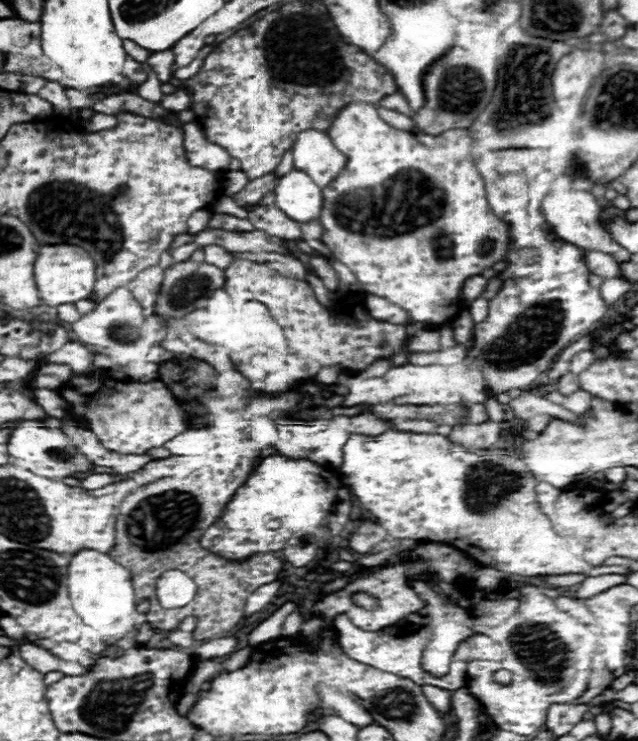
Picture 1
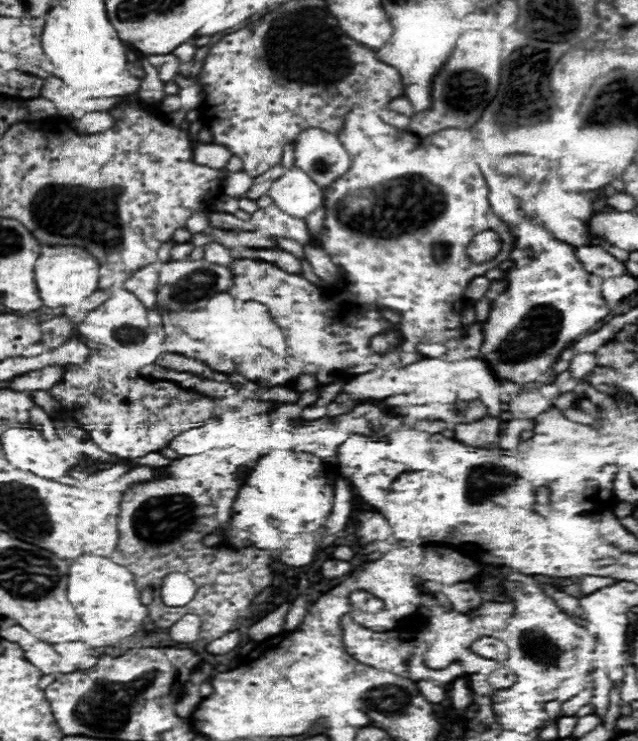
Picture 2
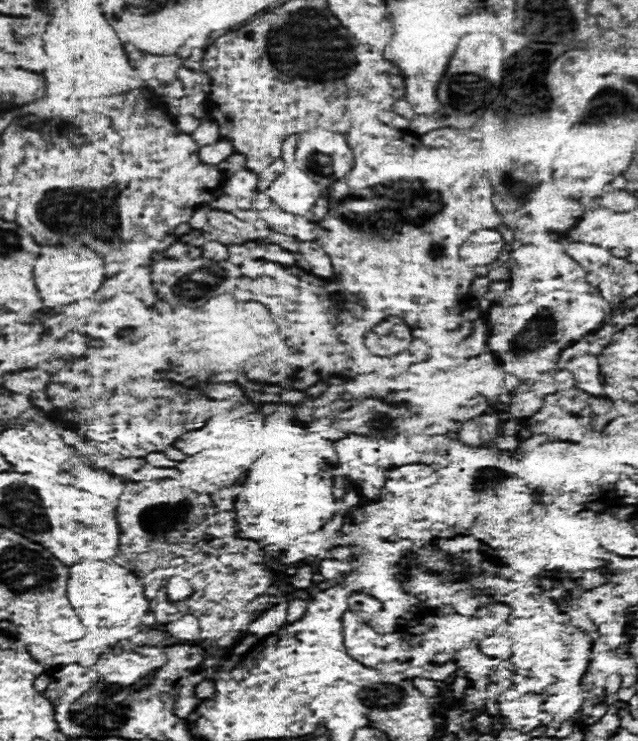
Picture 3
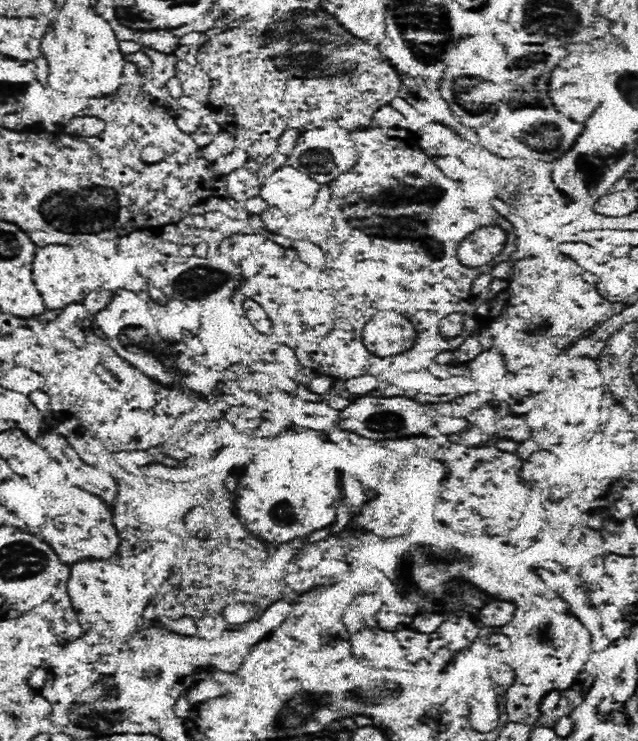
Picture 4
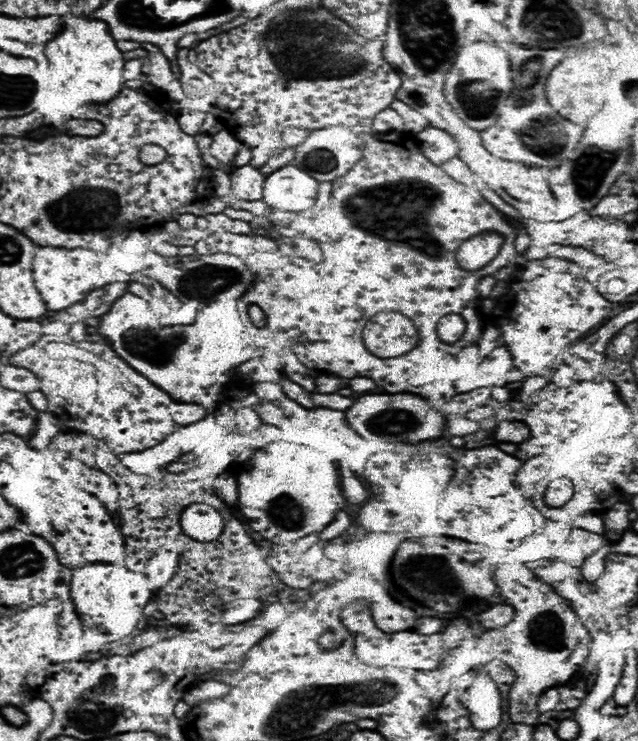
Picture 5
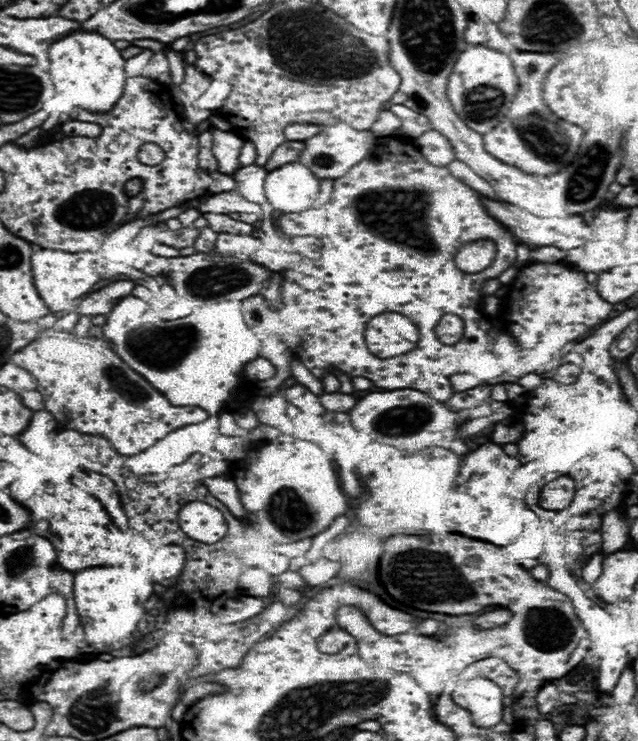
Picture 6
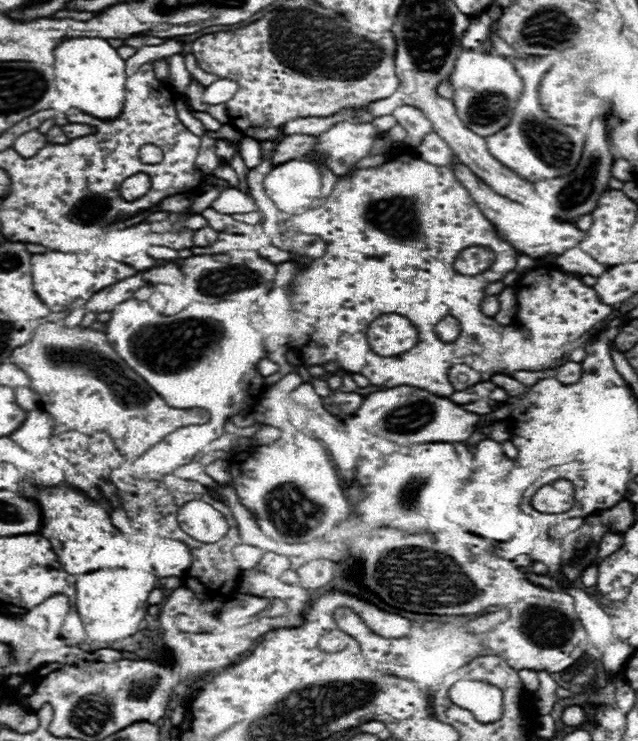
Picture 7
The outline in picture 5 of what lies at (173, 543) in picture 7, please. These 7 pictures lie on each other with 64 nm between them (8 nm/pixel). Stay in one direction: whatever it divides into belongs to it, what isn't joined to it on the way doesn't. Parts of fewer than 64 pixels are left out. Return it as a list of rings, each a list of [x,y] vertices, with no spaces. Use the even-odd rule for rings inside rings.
[[[160,552],[150,562],[150,580],[154,588],[164,586],[178,570],[178,554],[176,552]]]

